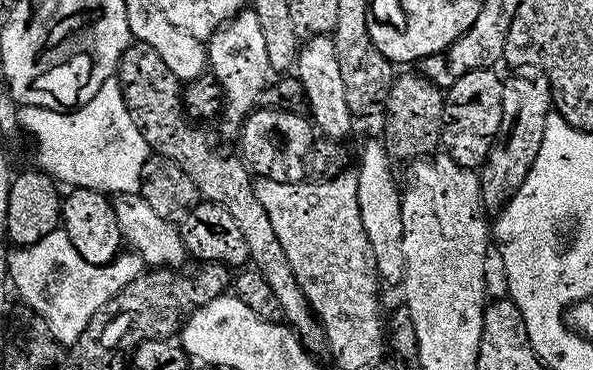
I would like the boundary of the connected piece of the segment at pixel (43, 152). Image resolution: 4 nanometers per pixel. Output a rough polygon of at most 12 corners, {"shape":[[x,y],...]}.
{"shape":[[116,77],[66,114],[18,107],[58,183],[138,193],[151,149]]}

